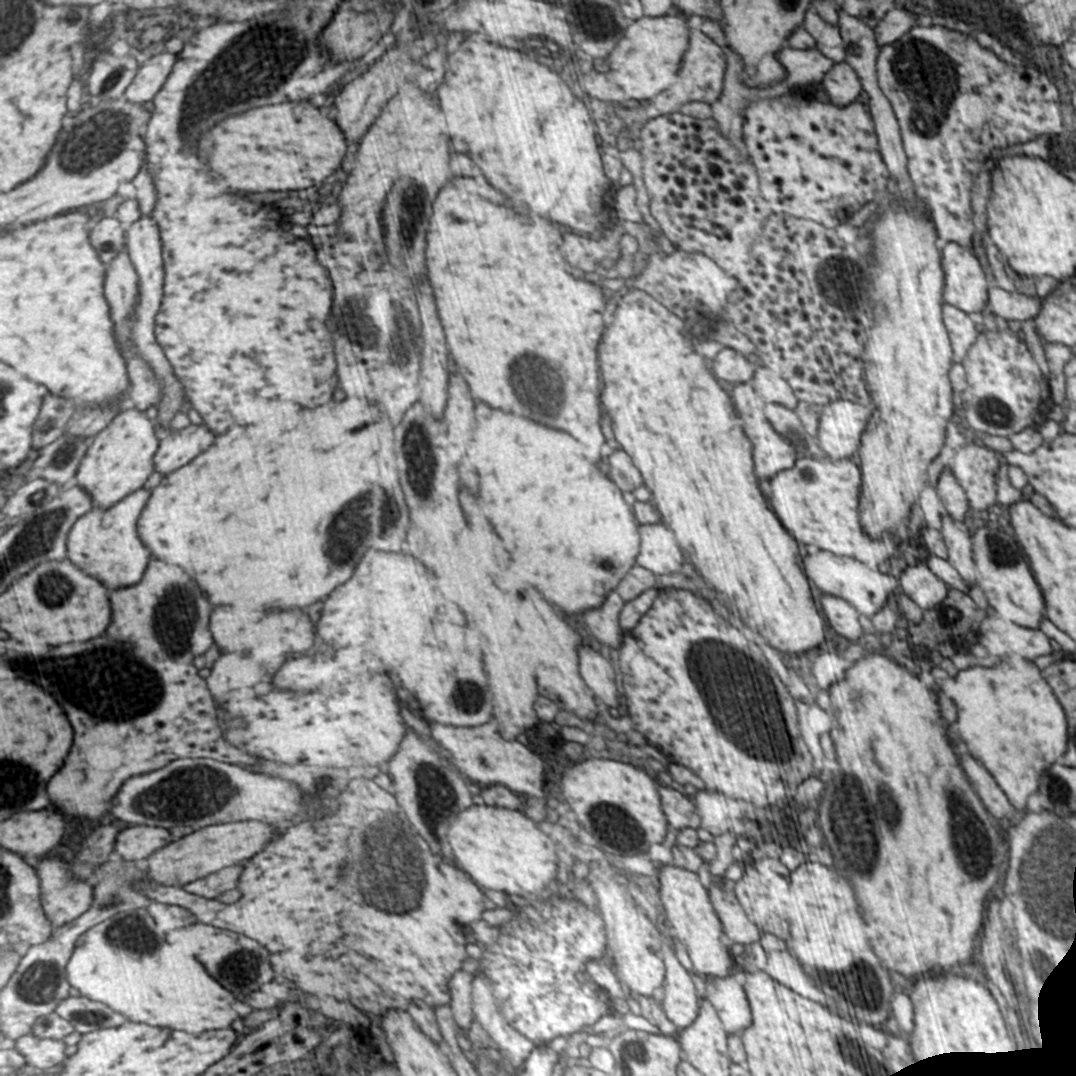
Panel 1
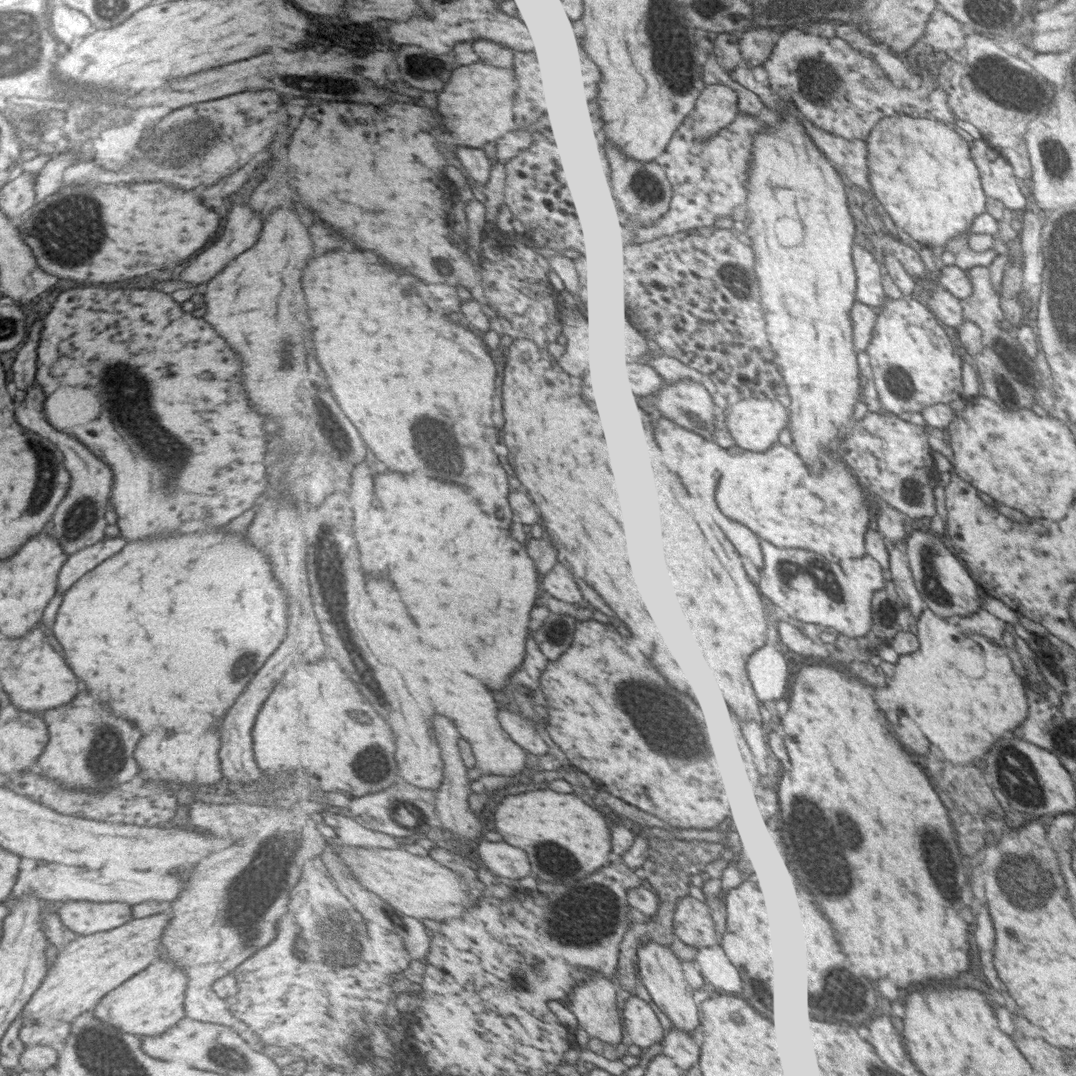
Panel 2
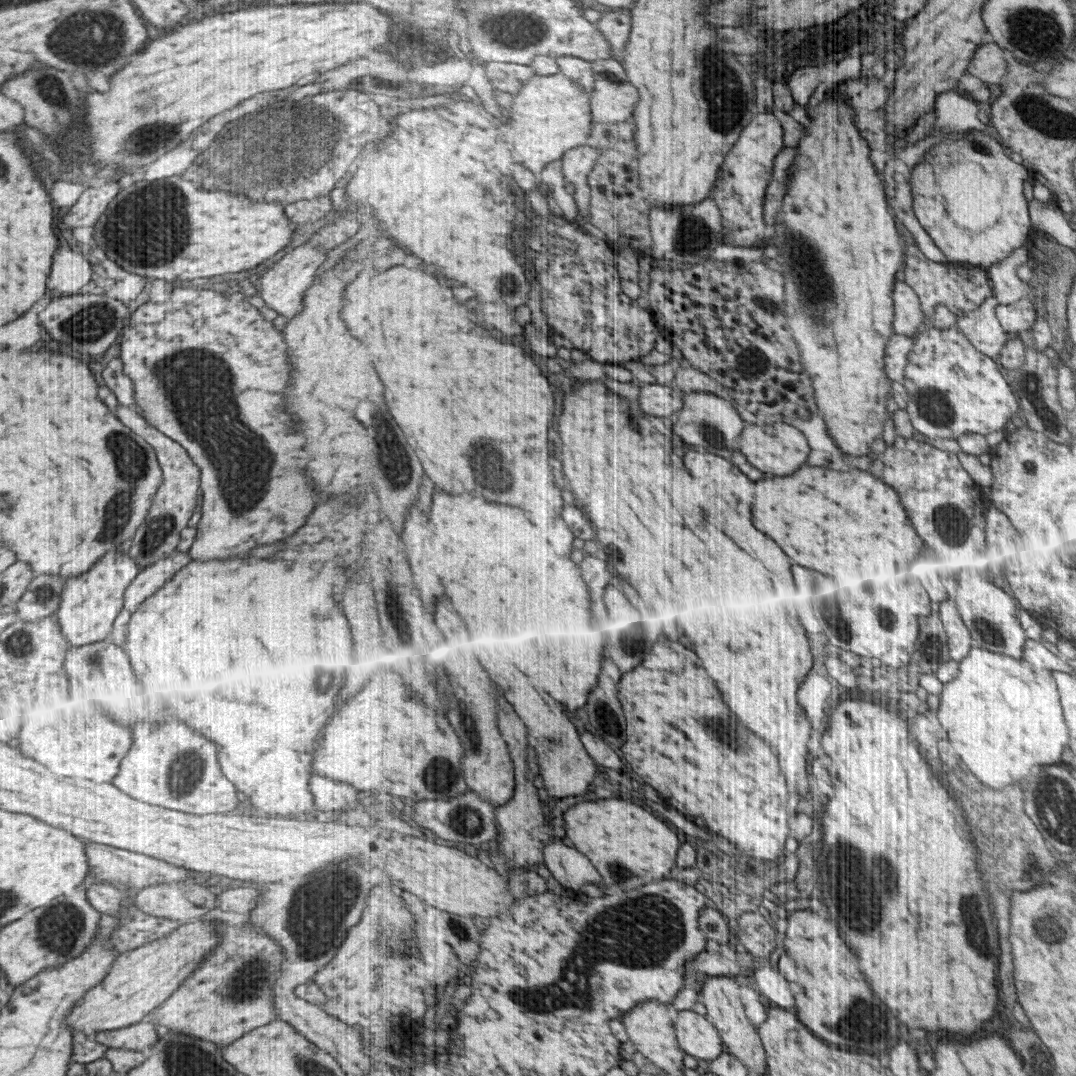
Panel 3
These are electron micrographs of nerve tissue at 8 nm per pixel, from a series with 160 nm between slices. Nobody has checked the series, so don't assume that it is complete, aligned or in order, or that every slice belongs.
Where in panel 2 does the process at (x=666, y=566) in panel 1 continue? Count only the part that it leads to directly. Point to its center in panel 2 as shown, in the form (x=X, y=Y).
(x=560, y=583)

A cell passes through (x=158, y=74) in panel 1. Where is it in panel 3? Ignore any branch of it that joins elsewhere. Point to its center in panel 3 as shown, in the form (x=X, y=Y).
(x=93, y=201)

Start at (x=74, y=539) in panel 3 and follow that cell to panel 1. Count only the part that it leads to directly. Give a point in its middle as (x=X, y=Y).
(x=37, y=299)

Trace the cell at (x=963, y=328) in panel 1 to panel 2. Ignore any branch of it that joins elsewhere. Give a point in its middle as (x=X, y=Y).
(x=865, y=318)

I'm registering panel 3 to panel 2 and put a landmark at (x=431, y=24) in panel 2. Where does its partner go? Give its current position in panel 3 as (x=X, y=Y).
(x=529, y=34)

